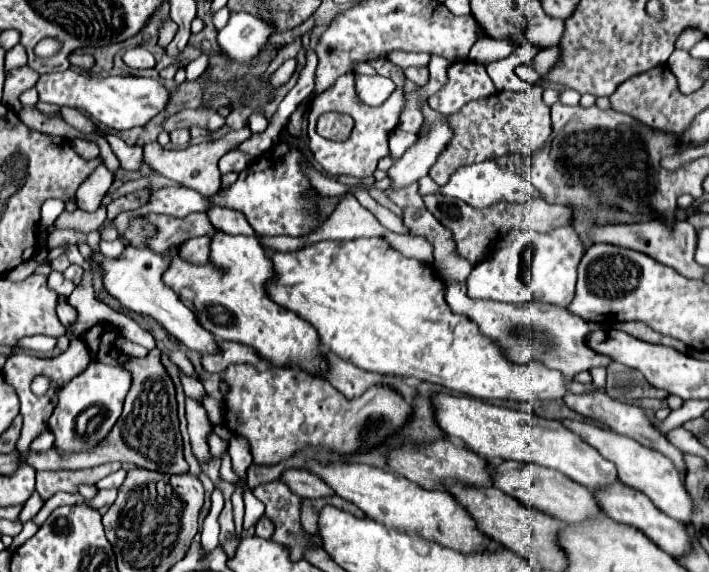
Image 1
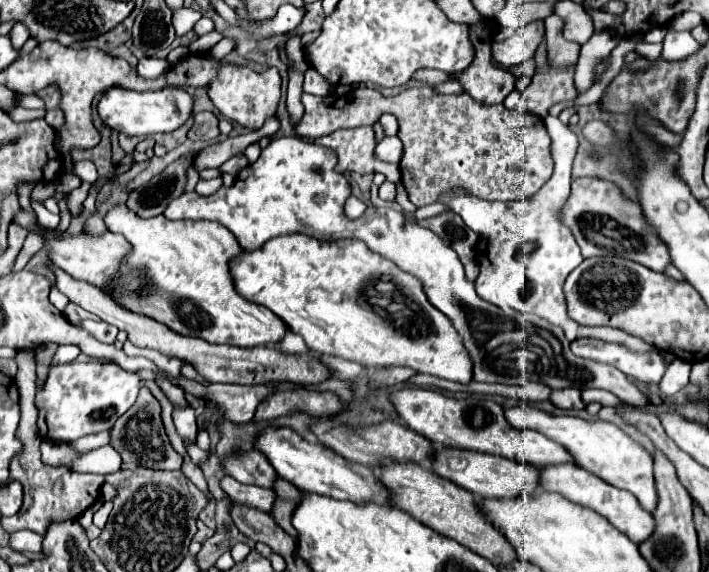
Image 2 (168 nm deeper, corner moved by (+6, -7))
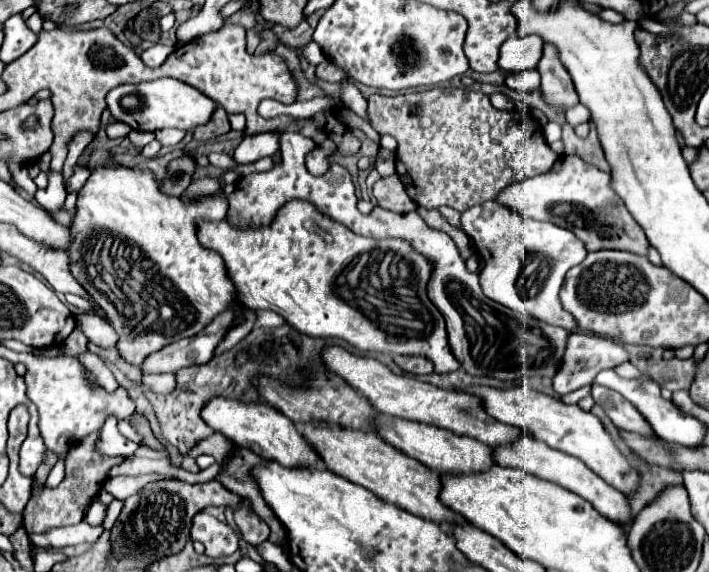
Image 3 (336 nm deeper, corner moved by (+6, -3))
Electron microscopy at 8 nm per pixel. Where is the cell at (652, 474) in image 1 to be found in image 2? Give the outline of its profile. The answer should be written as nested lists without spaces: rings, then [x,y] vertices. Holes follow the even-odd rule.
[[[531,405],[509,407],[509,409],[505,409],[505,415],[507,415],[507,421],[511,425],[515,425],[517,429],[533,429],[533,431],[539,431],[539,433],[547,435],[549,439],[565,445],[571,451],[571,455],[579,467],[601,477],[603,481],[607,481],[613,487],[631,491],[639,499],[639,503],[645,511],[649,511],[649,513],[655,511],[659,497],[657,497],[655,475],[653,475],[653,457],[617,425],[601,421],[601,419],[585,421],[585,419],[573,417],[573,415],[555,417],[541,409],[535,409]]]

